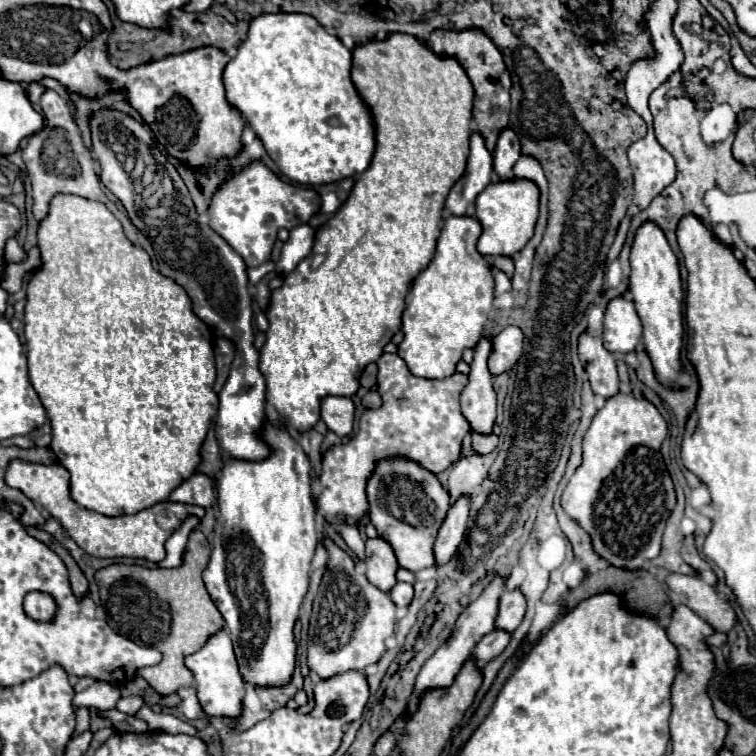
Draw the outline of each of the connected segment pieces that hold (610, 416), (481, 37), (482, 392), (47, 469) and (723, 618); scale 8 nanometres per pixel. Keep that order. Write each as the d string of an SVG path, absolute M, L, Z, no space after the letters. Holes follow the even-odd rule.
M617 394L595 414L583 438L583 460L563 490L561 506L565 514L589 534L593 550L611 566L641 570L645 560L659 556L661 534L675 506L675 488L659 452L665 436L667 424L651 402L645 398L635 398L633 394Z
M431 32L429 48L437 56L455 58L461 68L467 72L473 88L475 88L475 122L477 132L483 136L485 146L489 152L495 150L499 134L507 128L509 122L509 72L505 68L503 56L497 46L483 34L483 32Z
M481 338L475 346L475 360L471 362L469 384L461 394L461 414L467 420L471 432L491 434L495 424L495 390L493 376L487 368L491 342Z
M13 460L13 464L9 464L7 468L7 484L11 488L19 488L27 498L31 498L33 502L41 504L51 516L55 516L63 530L69 534L69 538L73 538L79 548L83 548L87 554L95 556L95 558L141 558L141 560L149 560L149 562L161 562L165 558L165 540L181 526L181 522L185 520L185 516L189 514L197 514L197 516L205 516L205 510L201 506L189 506L189 504L173 504L169 500L159 502L147 510L141 510L137 514L123 514L117 518L109 518L109 516L101 516L97 512L89 512L85 508L81 508L77 502L71 500L69 496L69 472L61 466L61 464L29 464L29 462L21 462L21 460ZM171 512L177 518L177 526L173 530L165 530L159 526L157 516Z
M669 574L665 578L665 584L677 602L691 608L713 630L729 632L733 628L735 612L731 604L713 594L713 586L705 584L701 578L685 574Z

